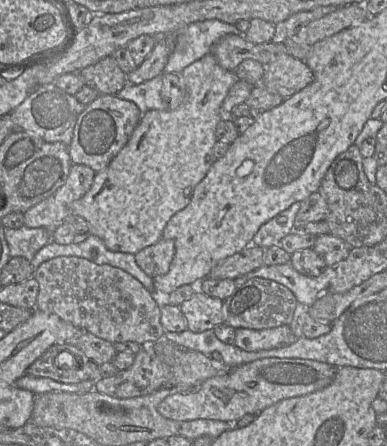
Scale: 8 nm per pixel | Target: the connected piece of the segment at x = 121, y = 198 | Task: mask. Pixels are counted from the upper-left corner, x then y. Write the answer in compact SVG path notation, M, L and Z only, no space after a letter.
M209 53L183 69L180 75L188 90L187 99L174 110L149 110L144 113L127 144L103 170L95 174L89 191L69 205L70 212L88 222L88 233L101 239L111 251L135 255L162 239L168 221L188 205L193 189L216 160L213 155L218 140L216 128L223 118L222 104L238 80L236 73L222 68L214 55Z

